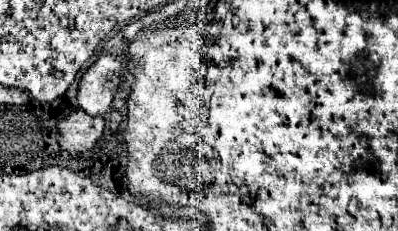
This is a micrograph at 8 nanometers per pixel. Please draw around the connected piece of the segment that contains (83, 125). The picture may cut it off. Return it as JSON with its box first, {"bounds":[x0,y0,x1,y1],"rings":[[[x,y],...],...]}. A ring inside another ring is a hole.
{"bounds":[58,109,102,155],"rings":[[[78,109],[58,123],[58,143],[70,155],[80,155],[96,145],[102,129],[102,117],[92,117],[86,111]]]}

